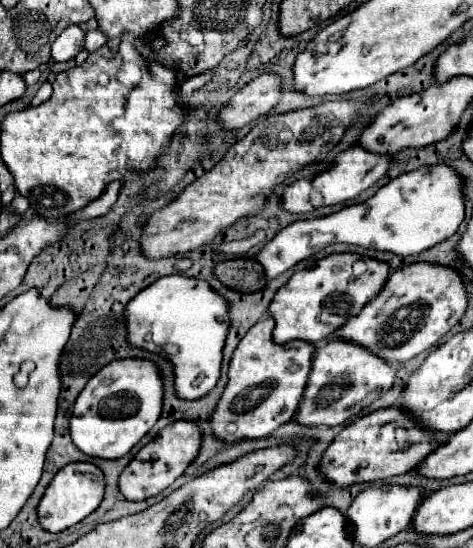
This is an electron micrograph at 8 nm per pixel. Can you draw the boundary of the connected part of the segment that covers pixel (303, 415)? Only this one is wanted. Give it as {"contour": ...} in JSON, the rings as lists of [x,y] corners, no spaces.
{"contour":[[[329,339],[323,347],[319,345],[313,355],[313,367],[309,373],[307,389],[295,421],[303,425],[343,425],[349,423],[363,407],[369,407],[397,381],[395,367],[387,365],[381,357],[367,353],[361,345],[343,339]]]}

